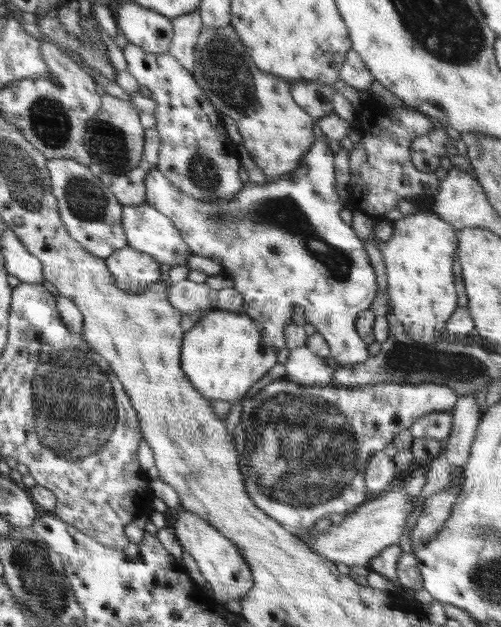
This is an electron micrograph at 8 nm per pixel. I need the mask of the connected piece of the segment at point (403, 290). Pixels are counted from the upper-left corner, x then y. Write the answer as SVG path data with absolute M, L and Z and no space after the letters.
M433 210L408 214L392 227L392 236L382 249L392 312L407 327L413 341L427 345L438 343L446 337L446 321L458 306L452 271L458 230Z

